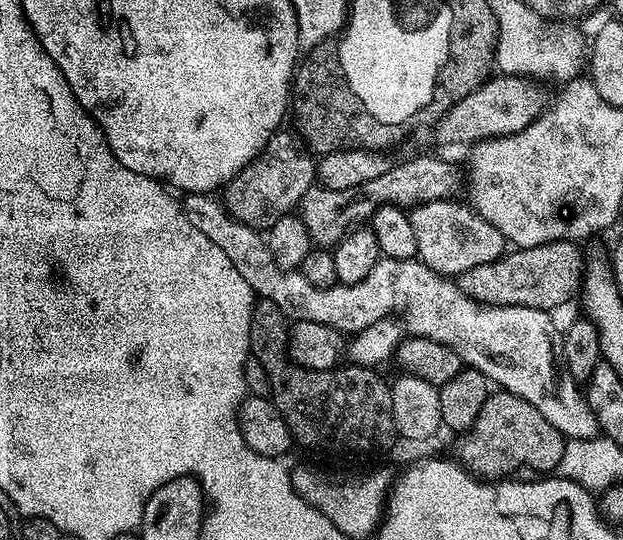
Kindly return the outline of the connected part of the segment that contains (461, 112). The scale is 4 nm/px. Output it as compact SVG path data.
M493 75L478 90L466 94L434 124L436 140L440 144L471 146L479 140L518 134L543 114L550 103L543 83L527 76Z

